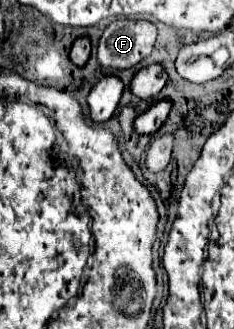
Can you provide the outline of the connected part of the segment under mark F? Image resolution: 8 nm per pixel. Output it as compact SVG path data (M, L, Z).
M113 20L99 40L97 60L103 68L131 68L151 56L155 38L157 28L151 22Z

